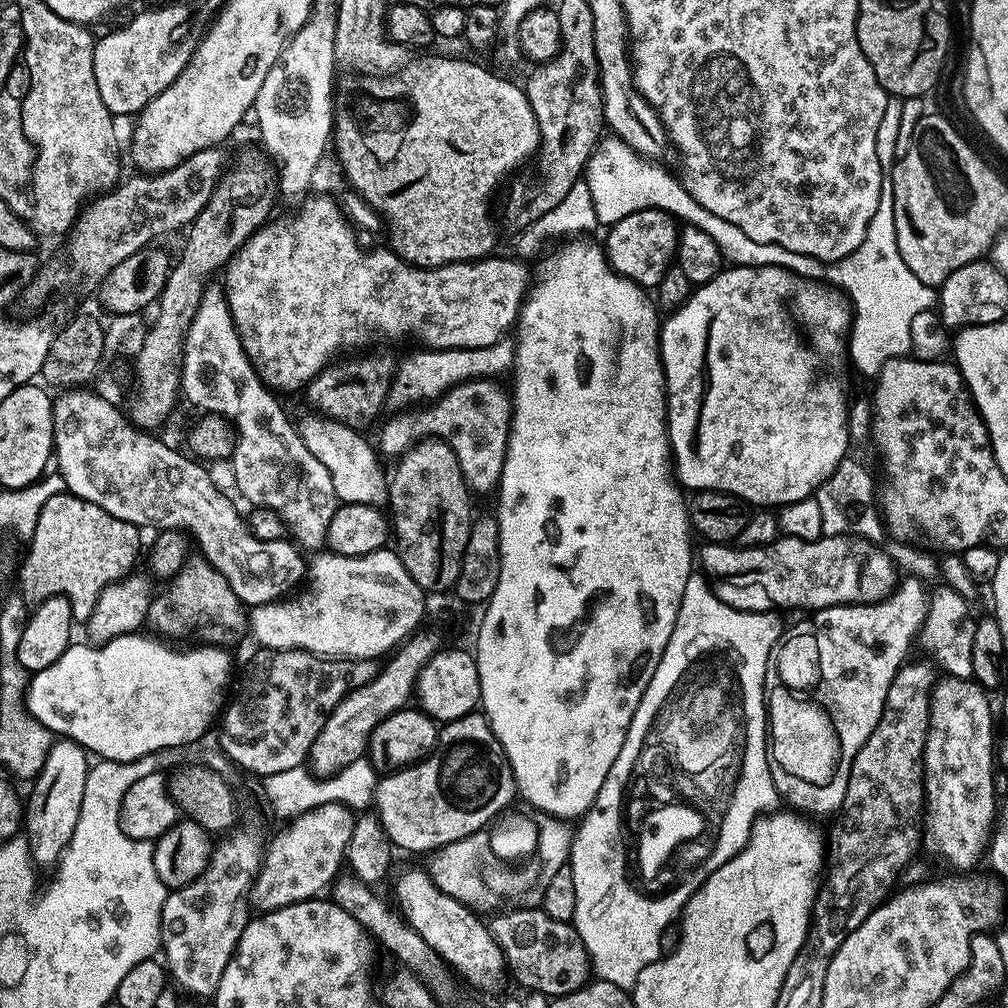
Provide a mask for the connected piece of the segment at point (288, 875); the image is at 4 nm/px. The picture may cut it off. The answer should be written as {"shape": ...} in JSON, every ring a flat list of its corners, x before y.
{"shape":[[340,803,322,804,291,819,264,850,259,874,249,892,249,901,261,913,315,899,341,871,352,836,355,813]]}

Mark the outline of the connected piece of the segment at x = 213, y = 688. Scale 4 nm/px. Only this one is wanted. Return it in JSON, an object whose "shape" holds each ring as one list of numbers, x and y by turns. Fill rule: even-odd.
{"shape":[[143,634,124,635,107,641,99,646,93,646,88,642,73,642,69,644,62,656,58,658,52,666,46,667,41,672,35,673,28,682,28,713,38,722,42,722,42,726,46,726,48,731,57,737,65,740,72,740,80,745,85,752,93,757,102,760,117,760,118,762,130,762,137,760,151,752,162,750,164,747,182,747,184,745,194,743,198,738,202,738,204,734,217,723,218,717,221,715,222,709,226,704,226,696,224,691,228,688,228,679,232,676,232,660,227,656,225,649,220,646,199,646,193,652,175,652,167,643,161,642,159,639,147,640]]}

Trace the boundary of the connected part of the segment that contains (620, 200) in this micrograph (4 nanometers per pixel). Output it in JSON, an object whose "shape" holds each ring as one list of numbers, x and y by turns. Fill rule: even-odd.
{"shape":[[610,134,603,137,598,145,602,147,602,150,600,152,593,151,596,156,593,158,594,162,587,161,585,164,585,169,590,172,590,178,585,182,587,186,592,186,590,192,594,192,592,198,596,198,593,204,599,225,616,224,622,218,629,217,634,213,634,208,640,210,640,206,642,206,646,209,646,204,658,204,658,209,670,213,673,219,682,221,689,227,695,224,696,216,700,216,702,207,690,198,683,185,671,184,669,171,665,167,662,167,659,172,650,172,648,162,647,164,638,164,630,174,630,182,628,182,628,168,626,168,624,190,622,190,622,145,624,142,618,136],[628,186,632,190,628,190]]}

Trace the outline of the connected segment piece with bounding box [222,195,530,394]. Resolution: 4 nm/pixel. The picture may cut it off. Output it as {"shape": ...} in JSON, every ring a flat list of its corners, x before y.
{"shape":[[312,196,301,199,300,212,292,216,292,220,276,220,264,224,233,254,222,272,222,283,224,292,228,295,228,305,232,321,236,327,236,333,240,335,240,341,244,352,252,362,260,380,271,391,277,394,283,392,296,392,307,389,308,383,323,372,337,359,336,356,343,348,368,348,371,344,380,344,383,340,417,340,419,347,424,350,435,350,437,348,481,348,498,342,505,335,504,332,515,325,520,313,520,306,526,295,530,282,530,272,523,268,525,266,519,259,492,260,485,258,475,262,462,264,444,264,441,268,415,268,400,259,395,252,384,248,372,248,367,252,360,248,356,241,356,232,348,225,344,212,328,196]]}

